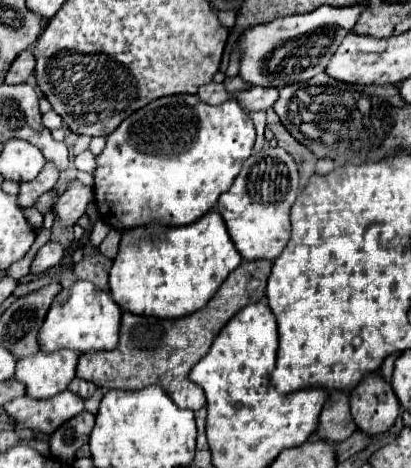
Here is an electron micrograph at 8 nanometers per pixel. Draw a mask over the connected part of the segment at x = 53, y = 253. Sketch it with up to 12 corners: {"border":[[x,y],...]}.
{"border":[[48,242],[34,256],[30,272],[42,274],[60,264],[62,246]]}

